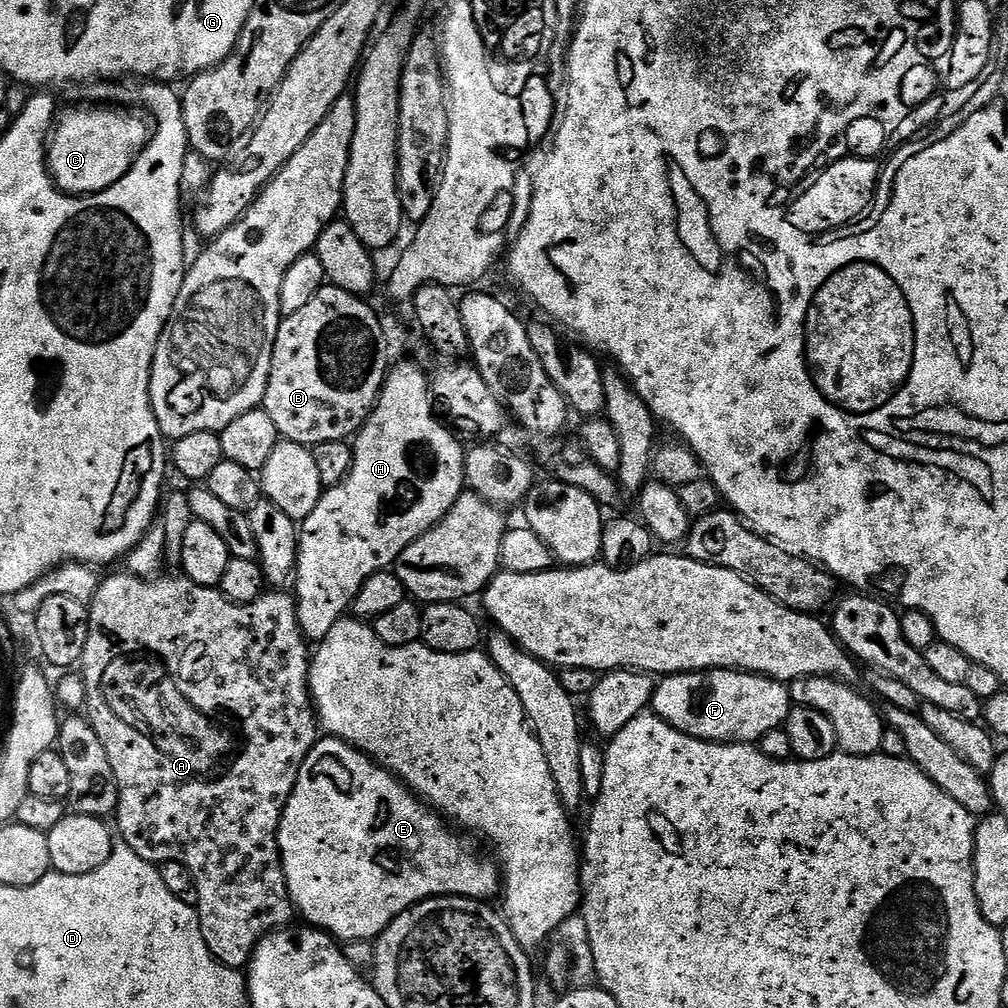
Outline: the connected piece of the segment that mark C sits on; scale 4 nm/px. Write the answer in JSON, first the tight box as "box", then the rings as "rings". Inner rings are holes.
{"box":[46,106,150,196],"rings":[[[124,106],[96,107],[100,108],[61,111],[60,121],[57,124],[55,121],[54,131],[46,145],[48,173],[52,175],[57,188],[69,196],[92,196],[95,192],[114,186],[114,182],[122,179],[148,145],[150,124],[139,116],[139,111]]]}

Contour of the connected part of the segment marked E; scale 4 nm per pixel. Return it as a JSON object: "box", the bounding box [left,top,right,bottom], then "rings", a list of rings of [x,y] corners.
{"box":[276,738,502,941],"rings":[[[335,738],[317,739],[315,746],[310,750],[306,762],[302,762],[302,770],[298,774],[298,782],[288,799],[288,805],[280,819],[280,832],[276,835],[280,843],[280,861],[286,874],[286,882],[290,890],[295,911],[305,916],[307,923],[313,928],[321,929],[337,941],[370,940],[375,941],[381,932],[387,930],[390,922],[398,918],[407,908],[413,908],[423,900],[431,900],[433,896],[465,896],[468,900],[481,902],[491,901],[491,896],[501,891],[502,874],[497,863],[493,860],[483,860],[476,853],[476,848],[467,840],[467,835],[459,831],[451,832],[447,828],[445,817],[433,810],[425,801],[421,800],[400,777],[388,771],[383,764],[377,764],[372,757],[357,750],[352,744]]]}

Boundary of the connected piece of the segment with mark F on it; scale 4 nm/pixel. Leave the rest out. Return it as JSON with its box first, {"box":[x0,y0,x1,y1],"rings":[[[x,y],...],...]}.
{"box":[650,668,793,744],"rings":[[[708,668],[704,672],[677,672],[675,676],[665,676],[657,683],[650,705],[655,715],[661,716],[679,732],[718,744],[759,742],[766,734],[770,734],[770,730],[783,725],[793,707],[787,683],[771,680],[769,676],[757,676],[754,672],[742,672],[731,668]]]}

